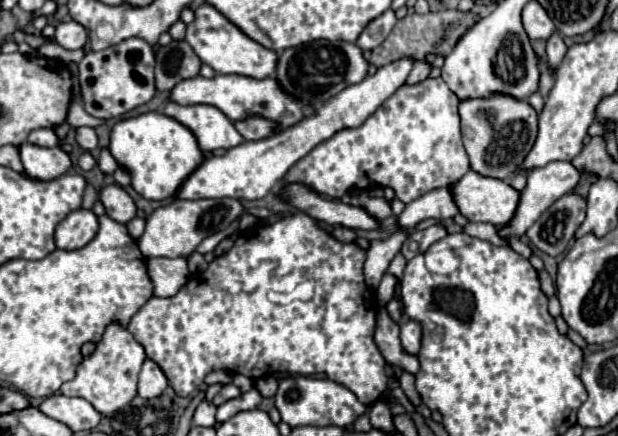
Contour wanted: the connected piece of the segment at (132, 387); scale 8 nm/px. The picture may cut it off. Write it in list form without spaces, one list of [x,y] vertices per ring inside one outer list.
[[[110,322],[102,338],[96,342],[96,348],[90,356],[86,356],[76,370],[76,376],[62,384],[60,392],[64,396],[80,396],[88,400],[100,414],[112,414],[138,394],[138,374],[146,360],[142,344],[118,322]]]

